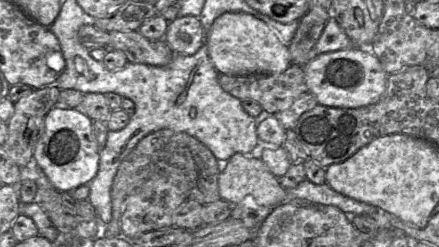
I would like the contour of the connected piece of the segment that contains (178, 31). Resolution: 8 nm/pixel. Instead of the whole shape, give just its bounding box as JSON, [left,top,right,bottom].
[163,16,205,54]

